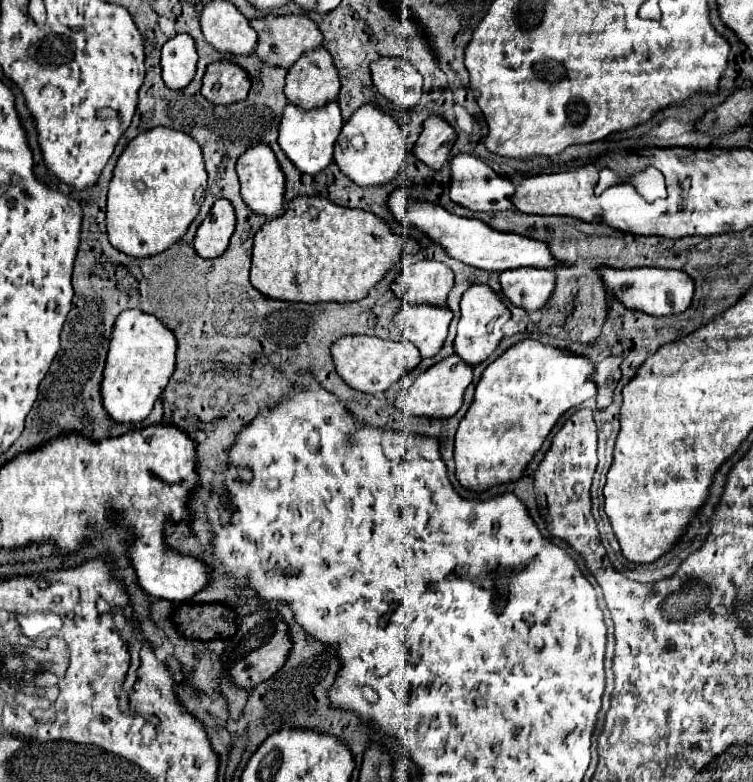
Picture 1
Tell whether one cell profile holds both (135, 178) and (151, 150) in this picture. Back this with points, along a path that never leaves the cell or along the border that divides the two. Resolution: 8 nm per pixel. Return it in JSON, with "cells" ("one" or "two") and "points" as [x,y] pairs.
{"cells":"one","points":[[145,164]]}

